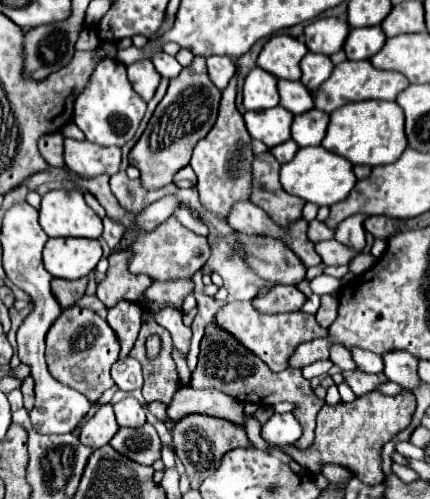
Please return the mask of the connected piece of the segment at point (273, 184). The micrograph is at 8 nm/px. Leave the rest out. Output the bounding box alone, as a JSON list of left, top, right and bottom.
[251,152,305,226]

